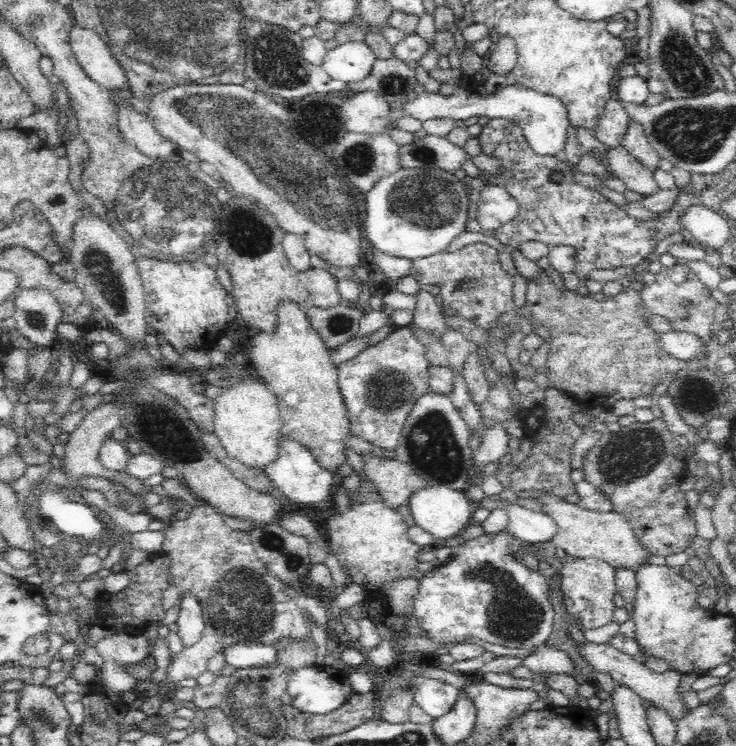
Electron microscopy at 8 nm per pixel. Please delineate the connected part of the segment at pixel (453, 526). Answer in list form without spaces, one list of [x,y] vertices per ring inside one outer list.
[[[426,486],[420,490],[414,491],[410,498],[407,499],[413,516],[413,524],[422,527],[427,533],[432,534],[436,540],[444,542],[448,538],[458,536],[465,528],[470,525],[474,508],[472,503],[465,494],[465,491],[454,490],[453,487]]]

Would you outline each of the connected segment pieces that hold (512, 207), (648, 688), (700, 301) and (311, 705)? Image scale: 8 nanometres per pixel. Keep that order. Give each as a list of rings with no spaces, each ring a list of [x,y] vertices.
[[[485,182],[479,194],[477,218],[485,233],[498,230],[519,214],[518,201],[505,188]]]
[[[586,644],[586,646],[578,646],[578,652],[590,662],[590,666],[592,666],[594,671],[610,674],[614,682],[630,687],[643,701],[647,700],[656,707],[662,708],[670,716],[670,719],[675,722],[679,720],[680,716],[691,712],[690,709],[684,707],[682,692],[678,690],[682,673],[675,672],[674,669],[668,669],[663,673],[656,673],[646,667],[645,664],[642,664],[642,661],[637,660],[632,655],[616,650],[616,648],[608,644]]]
[[[677,263],[672,268],[662,268],[655,274],[654,282],[645,285],[639,293],[648,314],[666,317],[674,331],[698,335],[704,344],[710,342],[714,310],[719,303],[691,268]]]
[[[314,664],[288,672],[287,694],[301,712],[329,714],[347,702],[349,693],[344,670]]]

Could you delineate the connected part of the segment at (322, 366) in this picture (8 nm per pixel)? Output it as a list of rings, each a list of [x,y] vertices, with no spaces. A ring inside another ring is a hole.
[[[282,299],[278,302],[278,318],[275,322],[275,327],[272,330],[266,330],[264,332],[258,332],[254,338],[252,338],[252,350],[249,350],[246,356],[248,360],[252,360],[252,364],[256,366],[255,375],[264,381],[268,388],[274,393],[274,397],[277,398],[280,418],[282,419],[281,434],[288,435],[294,442],[300,442],[304,446],[309,447],[309,450],[317,457],[317,461],[330,471],[334,476],[338,474],[338,466],[342,466],[342,463],[346,460],[346,440],[352,438],[353,434],[350,430],[350,421],[347,420],[346,405],[344,404],[342,393],[338,386],[338,370],[334,365],[334,362],[330,358],[330,349],[324,344],[322,337],[316,332],[316,329],[310,324],[307,317],[306,307],[302,307],[296,299]]]

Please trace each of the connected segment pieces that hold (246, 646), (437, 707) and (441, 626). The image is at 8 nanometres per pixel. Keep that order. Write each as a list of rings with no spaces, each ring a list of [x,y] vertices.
[[[238,642],[226,646],[224,650],[226,662],[235,668],[267,667],[276,662],[276,649],[268,644],[258,642]]]
[[[422,679],[415,689],[413,703],[420,706],[433,720],[446,715],[460,696],[460,690],[445,681]]]
[[[508,529],[467,540],[460,544],[460,550],[446,564],[422,574],[418,595],[414,598],[414,616],[430,640],[446,644],[478,638],[484,642],[517,649],[531,649],[546,644],[553,632],[555,616],[553,604],[548,602],[546,594],[548,586],[542,574],[530,572],[524,564],[516,562],[517,554],[510,547],[512,542],[514,536]]]

